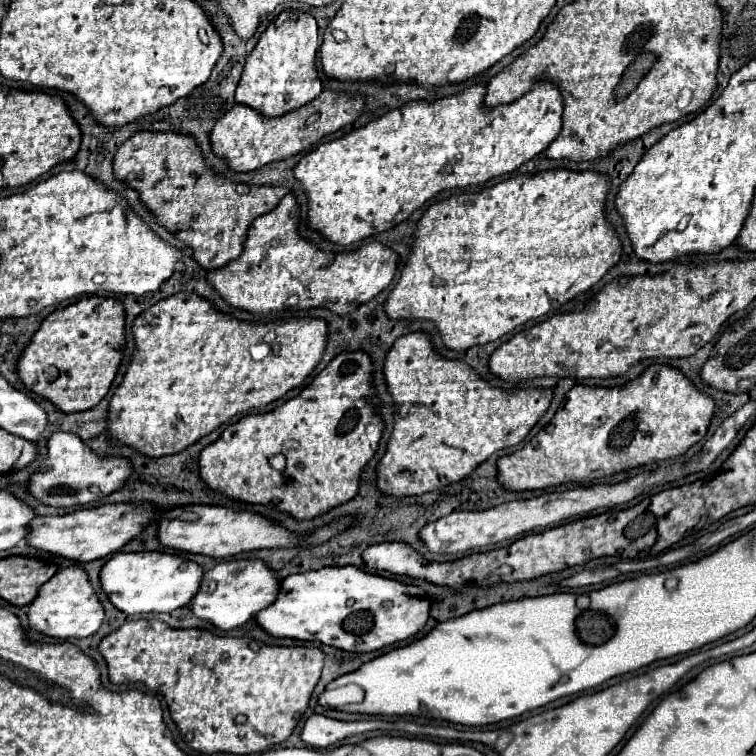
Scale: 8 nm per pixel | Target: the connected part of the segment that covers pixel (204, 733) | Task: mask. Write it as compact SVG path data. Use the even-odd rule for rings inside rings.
M159 619L123 623L99 643L99 653L109 667L111 683L145 683L163 693L167 707L189 747L199 753L261 753L289 739L297 721L309 707L311 693L323 669L319 647L277 647L249 637L217 637L205 629L173 629Z

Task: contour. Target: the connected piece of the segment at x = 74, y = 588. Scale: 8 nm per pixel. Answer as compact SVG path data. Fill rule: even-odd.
M69 565L57 571L55 577L43 585L37 599L29 605L29 627L57 639L89 637L101 627L103 619L105 609L99 601L99 595L93 591L87 571L79 565Z

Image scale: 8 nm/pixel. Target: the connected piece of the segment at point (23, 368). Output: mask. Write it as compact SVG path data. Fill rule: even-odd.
M85 297L45 317L23 351L17 371L27 389L49 399L63 413L95 407L109 391L125 349L125 307L115 297Z

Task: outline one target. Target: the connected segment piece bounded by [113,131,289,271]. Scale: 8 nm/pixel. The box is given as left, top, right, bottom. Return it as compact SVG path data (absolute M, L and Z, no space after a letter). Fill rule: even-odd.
M137 131L117 149L113 171L119 179L135 173L129 185L139 191L143 203L155 213L161 225L177 231L177 237L193 247L197 263L207 271L237 259L245 247L251 223L259 215L273 211L289 193L281 185L253 185L249 193L239 195L235 181L213 173L191 133Z

